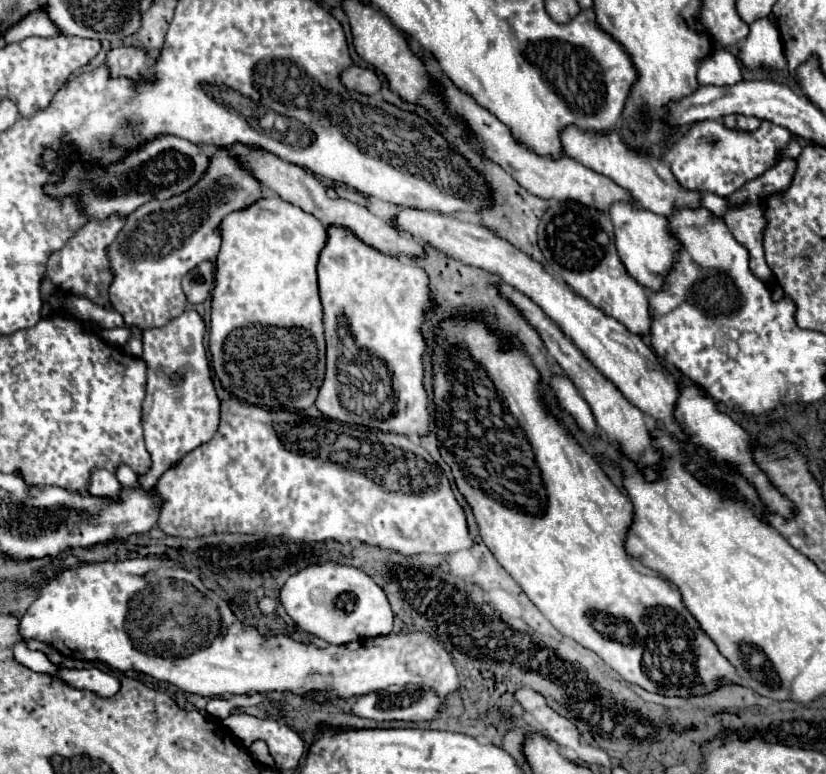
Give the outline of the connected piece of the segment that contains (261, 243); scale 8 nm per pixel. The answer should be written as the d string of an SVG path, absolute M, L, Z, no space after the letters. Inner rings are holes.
M269 196L245 210L227 214L217 232L221 234L221 250L215 260L209 328L215 376L227 392L243 402L265 408L311 408L325 378L325 338L315 272L317 256L325 244L325 226L299 206L279 196Z

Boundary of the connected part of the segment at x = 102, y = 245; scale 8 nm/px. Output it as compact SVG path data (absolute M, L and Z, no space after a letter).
M111 216L105 222L87 222L61 250L53 252L47 262L47 276L53 280L53 284L59 286L61 290L83 294L83 296L91 298L93 302L109 308L107 288L109 288L113 276L109 272L109 260L107 260L105 248L107 248L107 244L111 244L115 240L123 222L125 220L117 218L117 216Z

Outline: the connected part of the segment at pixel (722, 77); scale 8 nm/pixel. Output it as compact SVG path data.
M717 48L709 60L705 60L697 72L697 80L707 86L735 86L737 82L743 80L741 74L741 64L737 62L737 58L725 50L725 48Z

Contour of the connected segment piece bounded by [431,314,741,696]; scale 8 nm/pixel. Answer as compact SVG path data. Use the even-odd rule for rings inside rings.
M475 314L469 318L457 318L457 316L447 316L435 326L435 346L433 346L433 402L435 402L435 430L437 430L437 440L439 440L439 454L447 462L447 466L453 472L455 484L463 498L469 502L479 534L497 558L497 562L513 576L513 580L525 590L529 600L543 612L543 616L565 636L573 638L581 646L593 650L599 654L615 672L619 672L629 684L637 684L649 692L657 692L663 696L697 696L697 694L707 694L717 688L719 680L727 682L741 682L737 676L735 668L729 664L727 658L723 658L713 644L713 640L699 628L697 620L685 610L681 602L681 594L675 584L671 584L667 578L661 574L649 570L643 566L637 558L629 556L623 548L625 532L633 520L633 504L631 500L609 480L609 476L603 472L603 468L595 462L591 454L587 454L581 444L575 440L575 436L567 430L567 426L551 416L547 412L547 406L541 398L541 376L539 370L535 368L533 360L527 356L523 350L521 340L515 334L503 334L499 330L493 330L489 322L483 318L483 314Z

